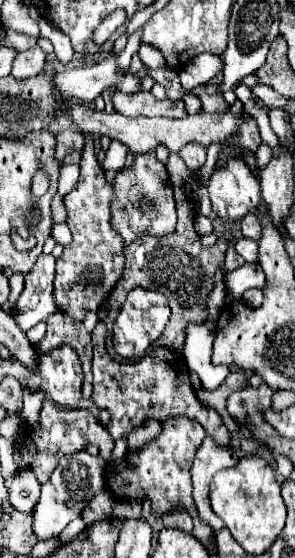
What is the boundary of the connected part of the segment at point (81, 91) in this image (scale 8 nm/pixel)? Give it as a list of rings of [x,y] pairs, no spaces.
[[[139,27],[135,33],[129,35],[129,41],[127,41],[127,47],[117,53],[117,55],[109,55],[105,57],[103,61],[95,63],[95,65],[85,65],[85,67],[79,67],[79,69],[65,69],[65,71],[57,71],[53,77],[51,77],[51,83],[55,87],[57,93],[61,93],[63,97],[75,97],[75,99],[81,99],[85,103],[91,103],[95,101],[95,97],[101,95],[101,91],[109,85],[115,85],[119,91],[125,91],[125,93],[135,93],[135,91],[141,91],[139,89],[139,77],[127,73],[127,75],[117,75],[117,69],[129,69],[131,65],[131,57],[135,51],[139,51],[141,47],[141,33],[143,29]]]

